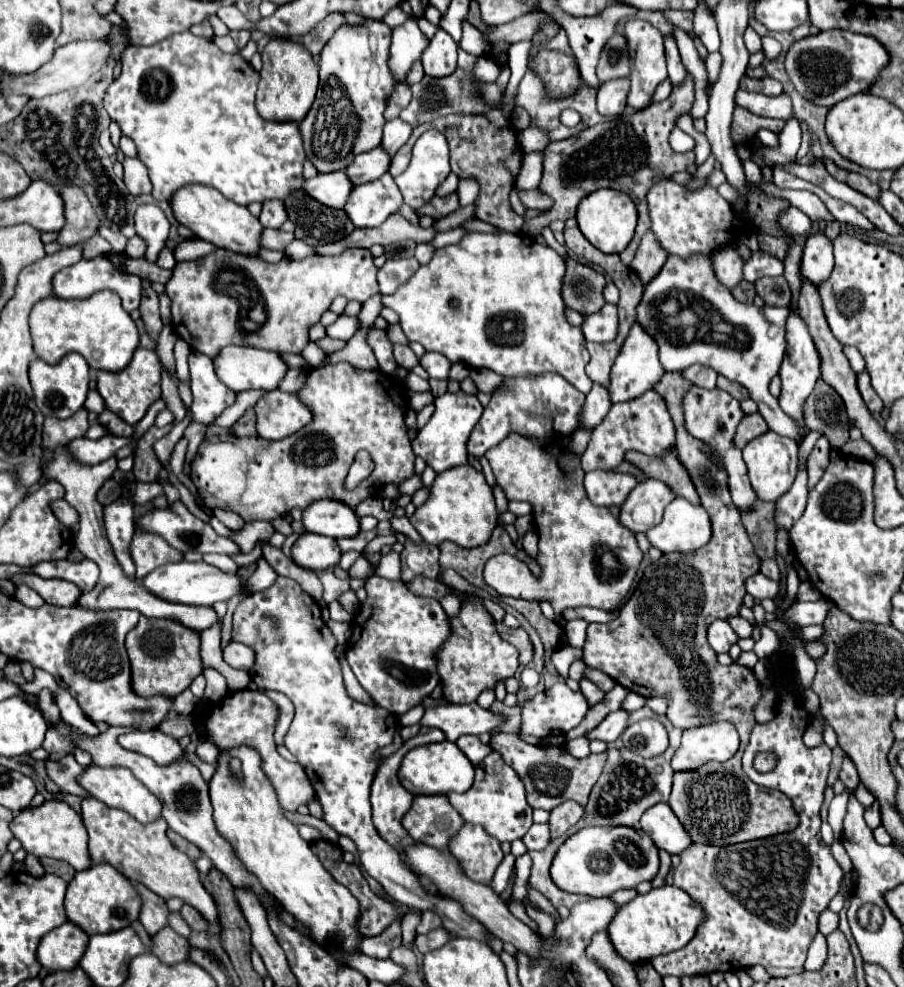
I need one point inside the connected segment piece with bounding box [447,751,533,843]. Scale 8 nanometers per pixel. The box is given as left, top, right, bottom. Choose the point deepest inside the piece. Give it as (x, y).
(497, 801)

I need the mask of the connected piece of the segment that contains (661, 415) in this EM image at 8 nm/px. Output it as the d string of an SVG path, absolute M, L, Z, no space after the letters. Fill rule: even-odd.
M647 391L641 397L627 401L627 403L615 403L609 411L609 415L593 429L591 441L581 455L581 469L583 471L595 471L595 469L615 469L621 465L627 451L639 451L649 457L663 457L667 451L675 447L675 427L667 413L665 401L655 393Z

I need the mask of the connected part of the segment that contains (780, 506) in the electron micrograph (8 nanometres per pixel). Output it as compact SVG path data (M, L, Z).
M799 465L797 467L797 479L793 483L793 487L777 501L777 511L775 511L775 523L779 527L791 529L791 525L801 517L805 503L807 503L807 465Z

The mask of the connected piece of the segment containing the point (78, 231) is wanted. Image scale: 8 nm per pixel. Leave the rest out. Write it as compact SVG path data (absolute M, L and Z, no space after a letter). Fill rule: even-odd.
M65 185L59 191L63 193L67 223L61 229L57 241L63 247L81 245L97 233L101 223L95 217L95 211L93 211L91 203L87 201L87 195L83 193L83 189L79 189L75 185Z

